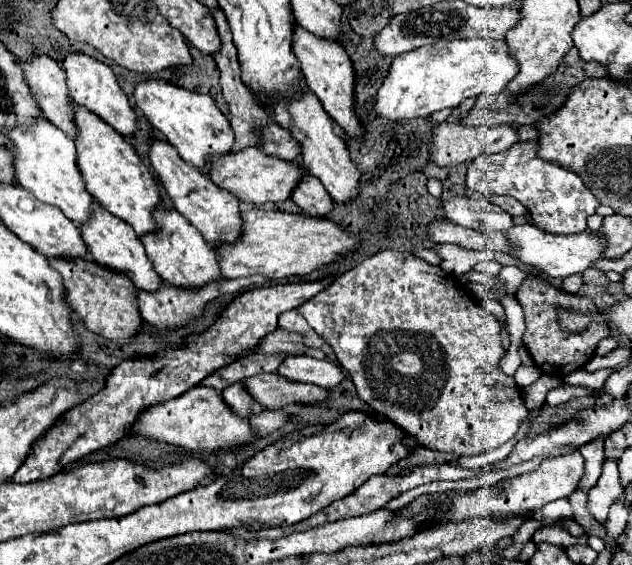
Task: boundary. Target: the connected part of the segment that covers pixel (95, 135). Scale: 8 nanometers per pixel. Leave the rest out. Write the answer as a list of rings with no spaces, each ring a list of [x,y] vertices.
[[[71,104],[75,116],[75,146],[77,146],[77,166],[79,174],[91,192],[91,196],[101,202],[117,218],[133,226],[133,230],[143,236],[155,230],[151,212],[161,206],[159,190],[147,170],[147,166],[137,156],[135,148],[125,136],[101,120],[95,112],[81,104]]]

